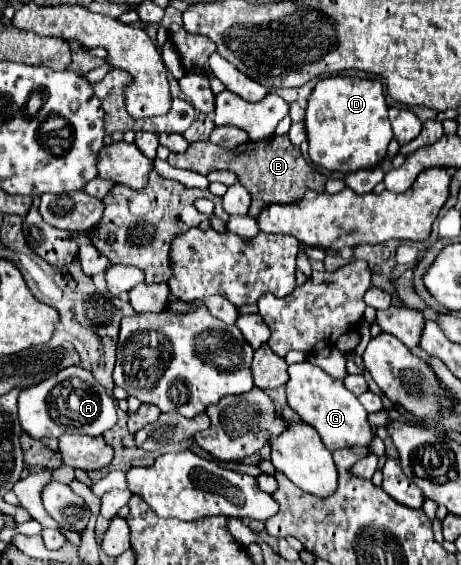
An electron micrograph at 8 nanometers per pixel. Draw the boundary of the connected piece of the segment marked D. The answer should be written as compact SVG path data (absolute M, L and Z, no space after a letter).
M323 78L313 88L305 112L309 156L315 164L349 174L361 168L375 168L387 156L393 130L387 118L387 102L379 78Z

